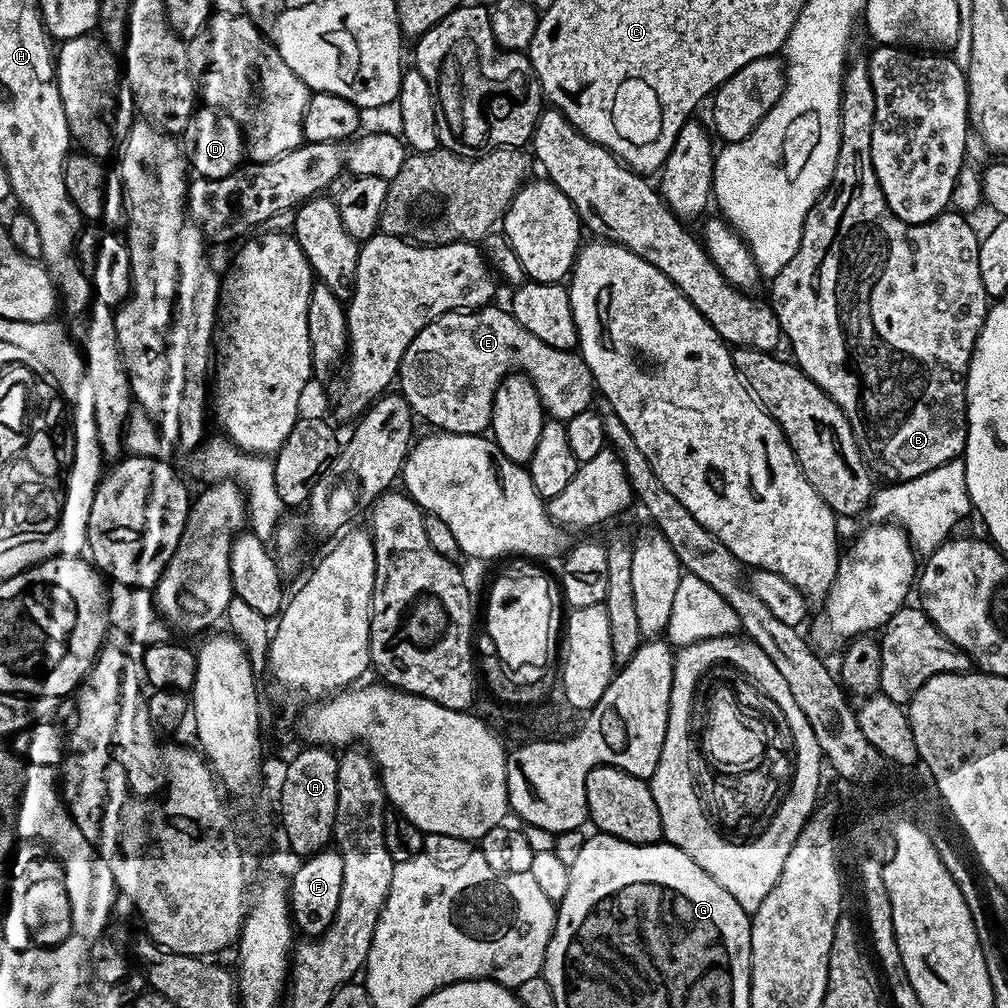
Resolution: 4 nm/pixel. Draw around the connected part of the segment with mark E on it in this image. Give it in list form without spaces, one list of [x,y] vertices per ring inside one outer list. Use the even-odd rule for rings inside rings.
[[[485,306],[475,310],[461,310],[458,312],[447,312],[445,316],[439,316],[434,322],[430,322],[421,332],[414,338],[414,342],[410,342],[410,346],[406,346],[406,354],[402,354],[402,362],[400,363],[400,374],[398,377],[398,392],[406,398],[406,402],[413,410],[417,417],[420,416],[428,424],[433,424],[433,429],[440,432],[451,432],[454,436],[478,436],[489,431],[492,423],[492,407],[494,406],[494,394],[498,390],[500,383],[504,381],[505,376],[516,373],[529,376],[532,384],[538,390],[538,398],[542,402],[545,413],[551,419],[561,422],[567,422],[570,418],[574,418],[574,414],[582,414],[589,411],[593,407],[592,396],[594,397],[594,385],[592,383],[592,375],[586,366],[586,362],[575,351],[563,352],[554,346],[546,346],[546,342],[542,342],[538,338],[534,338],[534,334],[530,334],[530,330],[526,330],[518,321],[512,317],[511,311],[504,312],[497,306]]]

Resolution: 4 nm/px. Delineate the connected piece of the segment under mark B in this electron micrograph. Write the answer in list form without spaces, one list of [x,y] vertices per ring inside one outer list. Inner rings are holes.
[[[853,59],[851,63],[844,69],[844,81],[842,82],[842,90],[840,91],[840,149],[838,150],[838,158],[834,166],[834,174],[832,181],[828,184],[828,189],[822,193],[816,204],[810,210],[810,214],[804,223],[802,230],[802,238],[798,250],[794,254],[794,258],[790,258],[790,262],[786,262],[786,266],[782,266],[782,270],[777,276],[771,277],[772,284],[772,300],[770,299],[770,307],[773,314],[778,318],[780,330],[786,344],[792,347],[790,353],[791,359],[799,366],[815,384],[825,392],[828,397],[836,403],[842,410],[842,414],[846,414],[846,418],[850,422],[850,430],[854,432],[854,442],[858,442],[858,450],[862,454],[862,458],[867,462],[869,469],[877,477],[880,476],[884,482],[899,482],[909,480],[910,478],[918,478],[918,474],[926,474],[926,470],[934,470],[938,466],[942,466],[946,462],[963,457],[964,447],[966,446],[966,438],[968,437],[968,364],[972,361],[972,352],[976,349],[976,339],[984,325],[984,319],[990,307],[990,298],[986,294],[986,286],[982,286],[982,274],[978,270],[978,250],[980,249],[981,237],[976,236],[974,229],[968,225],[969,217],[955,210],[945,210],[939,216],[932,220],[927,220],[925,224],[907,224],[902,218],[898,218],[890,210],[890,206],[886,202],[886,198],[882,194],[882,186],[878,182],[878,178],[874,174],[874,162],[872,161],[872,135],[874,134],[874,88],[870,86],[870,70],[868,69],[867,59]]]

